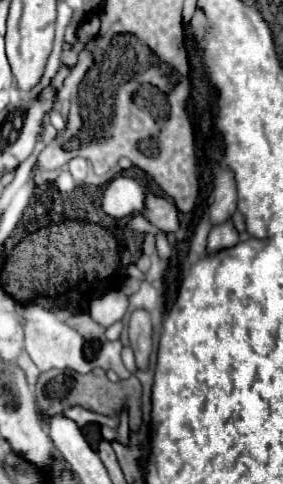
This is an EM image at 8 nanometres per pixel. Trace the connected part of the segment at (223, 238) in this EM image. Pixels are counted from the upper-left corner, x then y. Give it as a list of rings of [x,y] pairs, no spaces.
[[[227,220],[225,224],[215,224],[209,232],[209,244],[207,244],[207,252],[217,252],[221,248],[229,248],[235,246],[239,242],[239,232],[235,230],[233,222]]]

